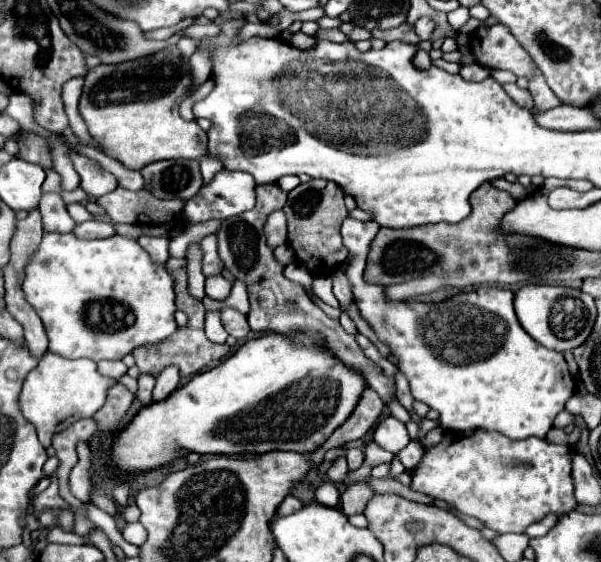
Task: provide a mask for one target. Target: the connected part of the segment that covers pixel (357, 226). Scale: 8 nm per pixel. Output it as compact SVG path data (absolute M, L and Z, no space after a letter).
M343 220L340 233L353 258L349 265L349 280L353 284L355 304L363 320L373 328L377 338L389 346L391 356L397 360L399 372L403 372L409 380L413 398L437 410L445 430L497 430L505 432L505 436L511 440L523 440L529 436L545 438L545 434L553 428L555 416L573 396L575 382L563 354L541 346L521 328L513 312L513 292L495 286L479 286L473 292L459 292L441 302L389 300L383 286L371 286L363 280L369 242L373 241L377 230L379 224L373 220Z

